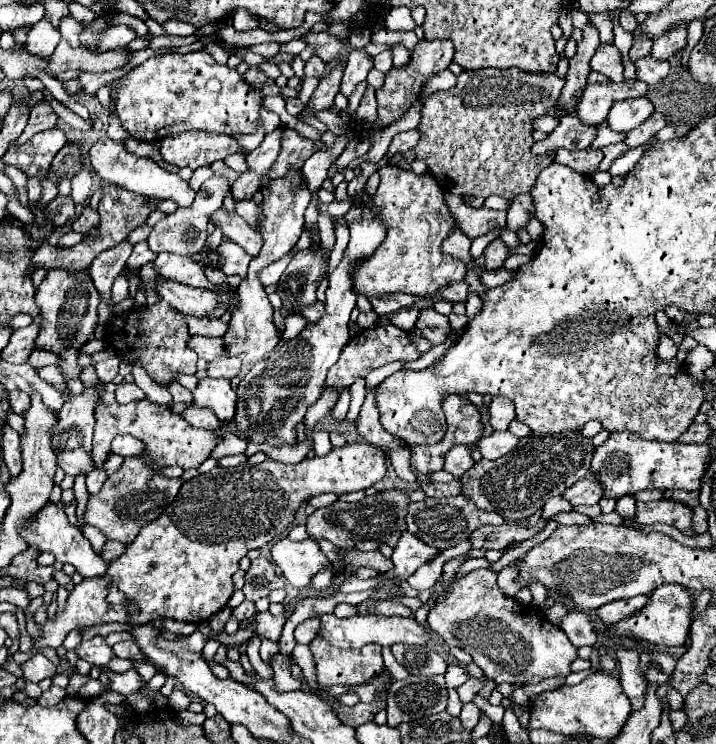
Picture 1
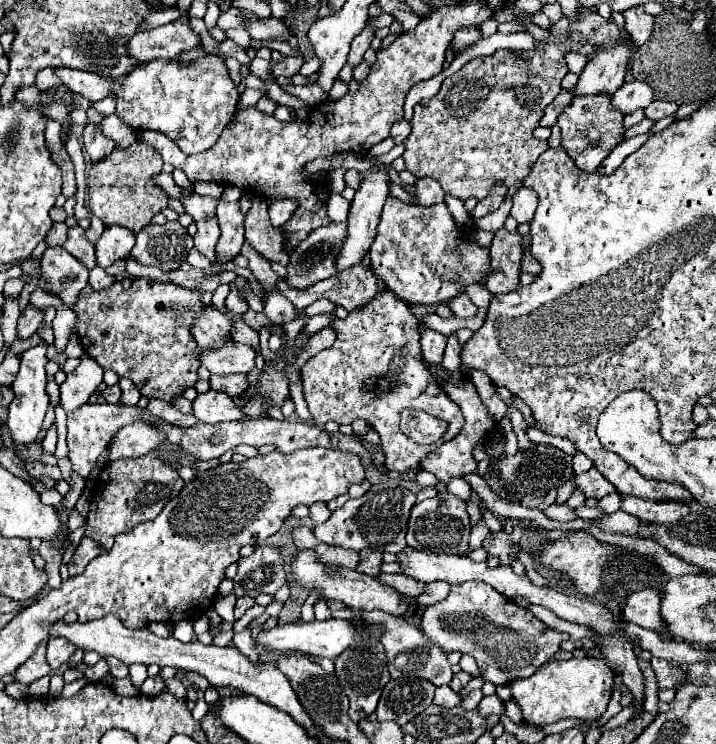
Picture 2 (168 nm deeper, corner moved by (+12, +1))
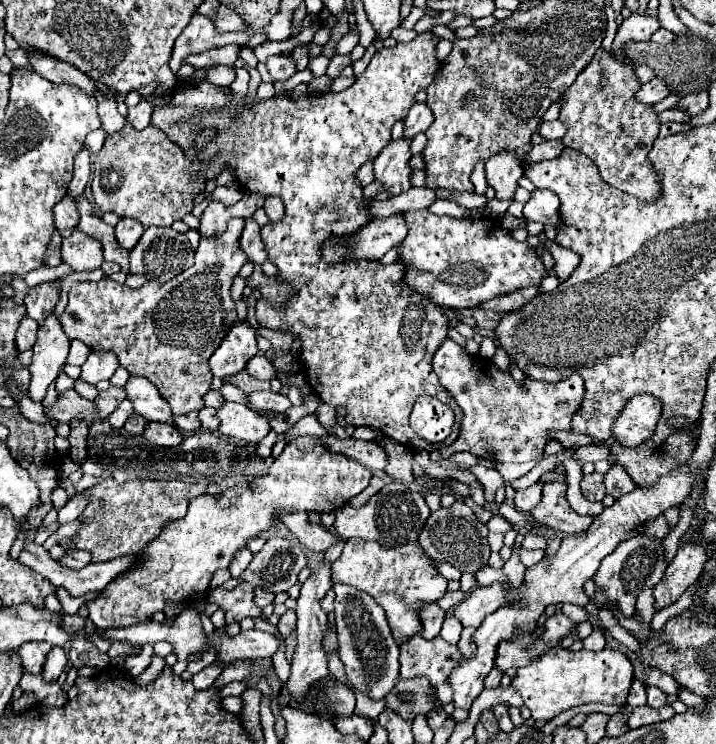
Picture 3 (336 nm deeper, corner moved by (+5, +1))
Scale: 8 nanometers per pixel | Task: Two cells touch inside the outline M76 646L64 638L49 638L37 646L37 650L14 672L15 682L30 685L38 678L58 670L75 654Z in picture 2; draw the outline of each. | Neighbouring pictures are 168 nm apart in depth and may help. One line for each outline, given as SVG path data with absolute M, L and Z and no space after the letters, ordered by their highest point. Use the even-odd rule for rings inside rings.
M64 638L47 639L46 660L48 667L58 670L62 664L66 664L69 658L75 654L76 646Z
M47 641L41 642L34 654L29 656L28 660L14 672L15 682L30 685L38 678L50 674L51 669L46 660L46 650Z

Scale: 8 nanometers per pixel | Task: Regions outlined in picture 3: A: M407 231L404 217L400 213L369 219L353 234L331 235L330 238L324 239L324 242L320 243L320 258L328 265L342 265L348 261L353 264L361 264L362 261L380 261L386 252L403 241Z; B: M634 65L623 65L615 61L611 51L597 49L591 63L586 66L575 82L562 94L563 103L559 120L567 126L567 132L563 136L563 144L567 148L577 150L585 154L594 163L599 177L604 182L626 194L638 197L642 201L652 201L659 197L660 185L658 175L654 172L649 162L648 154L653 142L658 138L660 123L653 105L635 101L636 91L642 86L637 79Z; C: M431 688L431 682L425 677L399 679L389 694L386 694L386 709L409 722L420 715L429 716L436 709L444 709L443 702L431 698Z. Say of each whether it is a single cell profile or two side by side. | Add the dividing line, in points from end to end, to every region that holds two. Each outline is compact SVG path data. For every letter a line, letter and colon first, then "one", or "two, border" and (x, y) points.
A: one
B: one
C: one

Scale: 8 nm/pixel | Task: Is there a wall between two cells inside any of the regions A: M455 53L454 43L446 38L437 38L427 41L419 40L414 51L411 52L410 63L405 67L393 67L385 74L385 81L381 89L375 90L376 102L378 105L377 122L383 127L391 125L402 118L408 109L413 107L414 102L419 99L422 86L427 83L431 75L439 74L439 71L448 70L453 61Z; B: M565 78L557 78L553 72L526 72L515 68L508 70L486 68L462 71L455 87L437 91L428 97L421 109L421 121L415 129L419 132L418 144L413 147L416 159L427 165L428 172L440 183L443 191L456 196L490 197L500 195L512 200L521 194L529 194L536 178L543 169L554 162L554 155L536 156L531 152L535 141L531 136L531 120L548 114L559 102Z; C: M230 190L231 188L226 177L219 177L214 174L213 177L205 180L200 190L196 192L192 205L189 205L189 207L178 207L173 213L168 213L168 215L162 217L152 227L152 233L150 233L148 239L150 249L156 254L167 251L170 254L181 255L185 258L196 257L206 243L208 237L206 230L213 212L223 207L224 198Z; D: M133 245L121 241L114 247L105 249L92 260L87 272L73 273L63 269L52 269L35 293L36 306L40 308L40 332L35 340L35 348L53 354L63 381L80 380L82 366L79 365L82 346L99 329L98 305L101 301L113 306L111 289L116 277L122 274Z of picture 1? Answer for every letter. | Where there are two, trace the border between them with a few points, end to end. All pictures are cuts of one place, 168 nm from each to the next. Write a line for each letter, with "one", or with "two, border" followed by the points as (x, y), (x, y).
A: one
B: one
C: one
D: two, border (87, 272), (93, 286), (101, 300)

